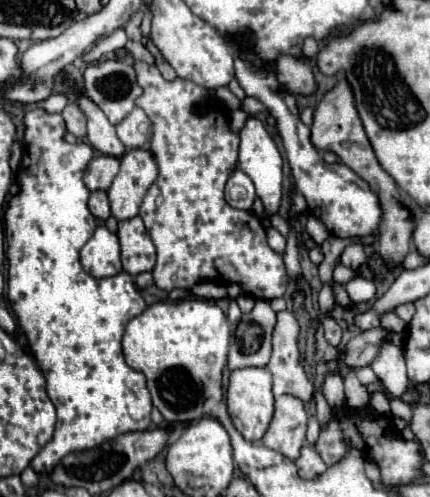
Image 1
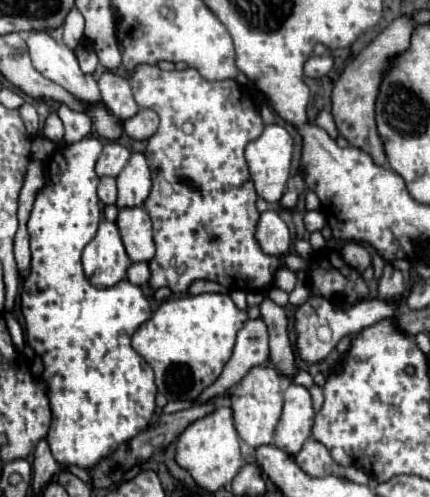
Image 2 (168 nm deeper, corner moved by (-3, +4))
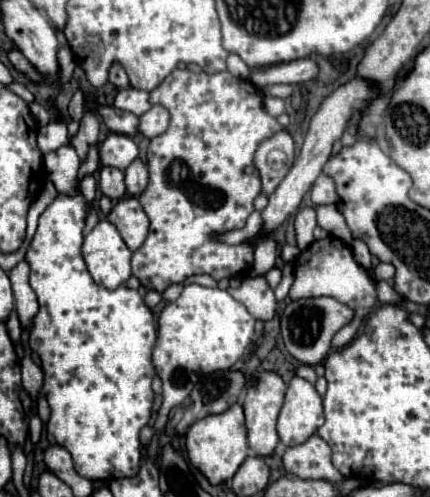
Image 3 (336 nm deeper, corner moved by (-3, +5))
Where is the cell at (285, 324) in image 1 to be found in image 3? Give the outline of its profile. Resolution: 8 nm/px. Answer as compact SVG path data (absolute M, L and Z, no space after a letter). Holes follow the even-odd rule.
M253 275L245 279L237 289L229 287L227 291L239 299L255 319L273 319L277 301L265 275Z

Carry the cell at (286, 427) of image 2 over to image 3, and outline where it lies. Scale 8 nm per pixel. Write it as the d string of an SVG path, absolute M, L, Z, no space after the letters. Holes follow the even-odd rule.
M301 377L289 381L279 413L277 433L285 445L301 445L323 425L323 399L315 385Z

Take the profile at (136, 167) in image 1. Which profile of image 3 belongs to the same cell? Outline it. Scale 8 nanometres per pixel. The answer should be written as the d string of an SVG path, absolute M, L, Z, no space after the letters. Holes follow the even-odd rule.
M135 159L127 169L125 169L125 185L131 195L141 195L143 189L149 183L149 171L147 165L141 159Z

